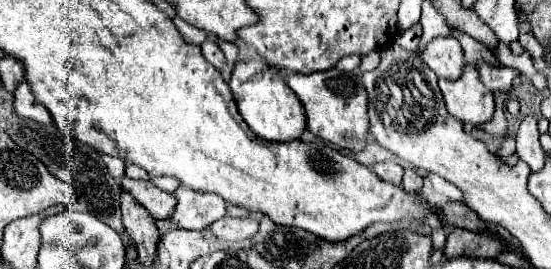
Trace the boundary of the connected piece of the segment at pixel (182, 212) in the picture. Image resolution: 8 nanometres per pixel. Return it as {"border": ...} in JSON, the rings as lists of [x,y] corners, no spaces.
{"border":[[[179,187],[175,193],[177,205],[171,221],[183,229],[203,231],[213,221],[225,217],[225,201],[213,193],[195,193]]]}

